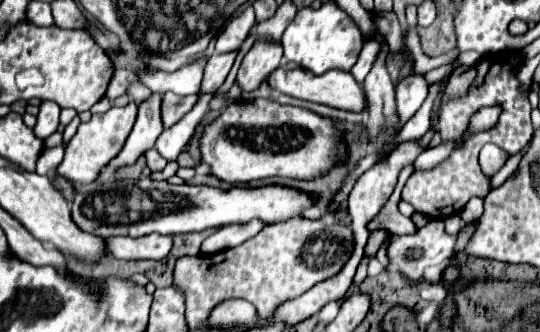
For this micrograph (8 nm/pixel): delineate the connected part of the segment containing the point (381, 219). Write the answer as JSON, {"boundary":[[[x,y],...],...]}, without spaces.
{"boundary":[[[409,164],[401,170],[394,193],[390,195],[390,199],[386,201],[386,205],[380,209],[380,213],[376,215],[376,219],[372,219],[368,223],[368,231],[370,233],[376,231],[376,229],[380,229],[380,227],[388,229],[392,235],[404,235],[404,233],[414,233],[416,231],[414,223],[398,211],[402,189],[413,171],[413,164]]]}

